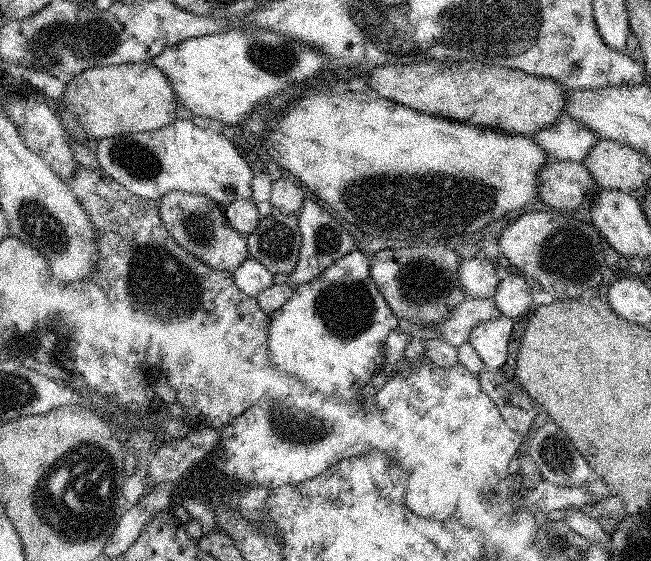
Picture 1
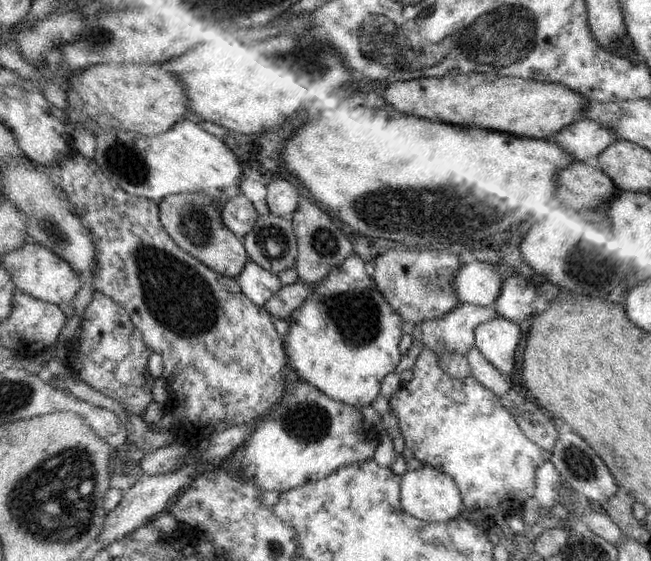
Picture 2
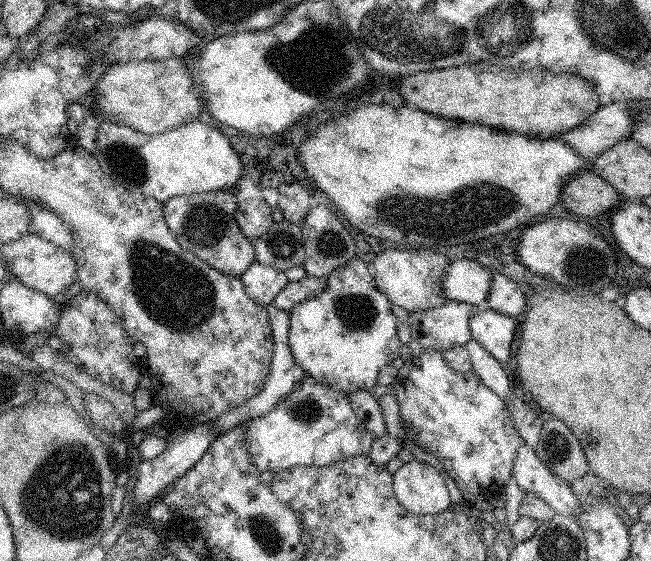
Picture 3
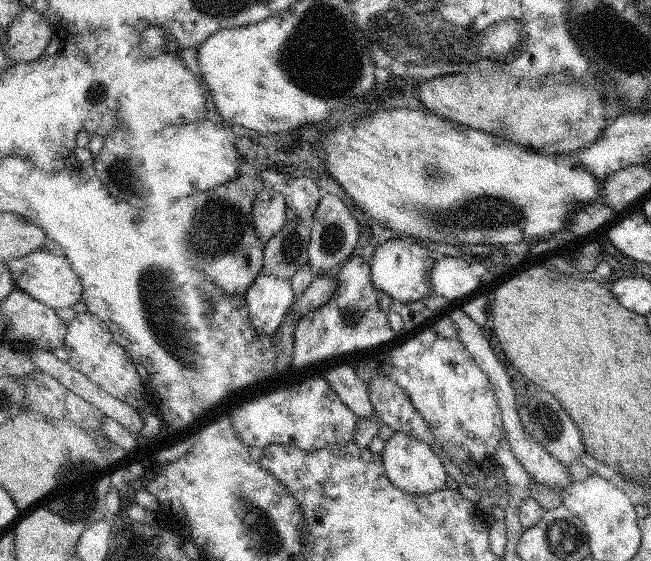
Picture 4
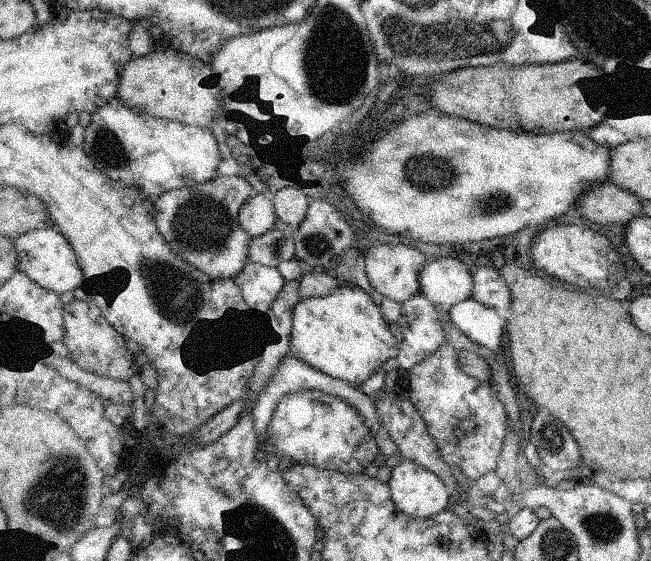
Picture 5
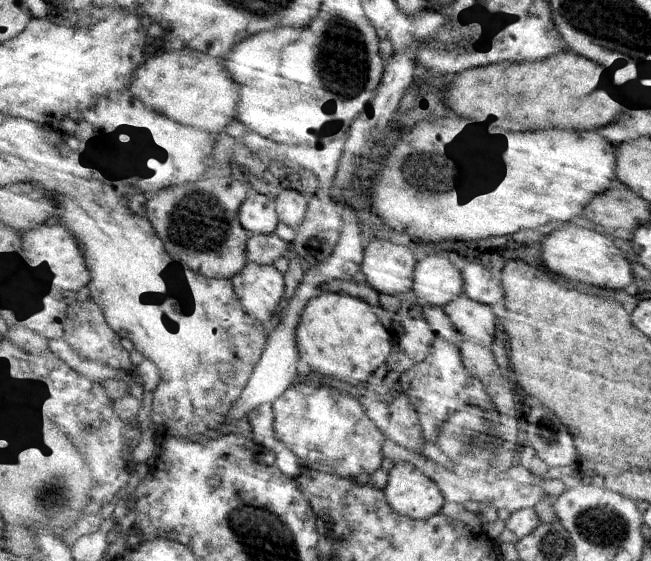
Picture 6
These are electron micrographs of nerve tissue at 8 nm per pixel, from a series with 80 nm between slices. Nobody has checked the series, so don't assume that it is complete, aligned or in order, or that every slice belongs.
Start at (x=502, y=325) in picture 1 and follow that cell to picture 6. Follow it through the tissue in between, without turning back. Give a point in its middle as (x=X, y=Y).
(x=477, y=322)

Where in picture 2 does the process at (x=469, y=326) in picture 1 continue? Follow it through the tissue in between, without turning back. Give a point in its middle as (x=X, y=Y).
(x=457, y=332)

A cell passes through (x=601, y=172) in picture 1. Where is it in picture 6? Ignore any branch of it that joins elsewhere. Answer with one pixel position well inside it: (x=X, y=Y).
(x=650, y=167)

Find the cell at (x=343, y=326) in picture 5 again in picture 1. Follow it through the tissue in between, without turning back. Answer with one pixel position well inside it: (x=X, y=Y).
(x=334, y=333)

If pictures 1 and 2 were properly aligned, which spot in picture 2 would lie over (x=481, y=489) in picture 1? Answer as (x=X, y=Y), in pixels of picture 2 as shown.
(x=507, y=499)

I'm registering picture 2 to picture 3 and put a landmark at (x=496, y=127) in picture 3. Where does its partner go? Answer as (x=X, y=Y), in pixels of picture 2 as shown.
(x=493, y=129)

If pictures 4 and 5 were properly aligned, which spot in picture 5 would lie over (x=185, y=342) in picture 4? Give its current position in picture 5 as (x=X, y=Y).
(x=175, y=308)

